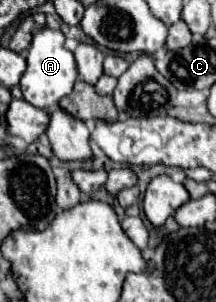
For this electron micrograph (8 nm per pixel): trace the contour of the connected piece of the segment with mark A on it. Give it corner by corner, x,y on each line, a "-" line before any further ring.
50,26
38,28
32,34
32,44
26,50
26,64
28,66
20,78
20,88
22,88
24,100
36,108
48,110
48,108
56,106
60,98
64,98
72,92
72,86
78,78
74,54
64,46
64,40
66,40
66,36
62,34
62,30
50,28

